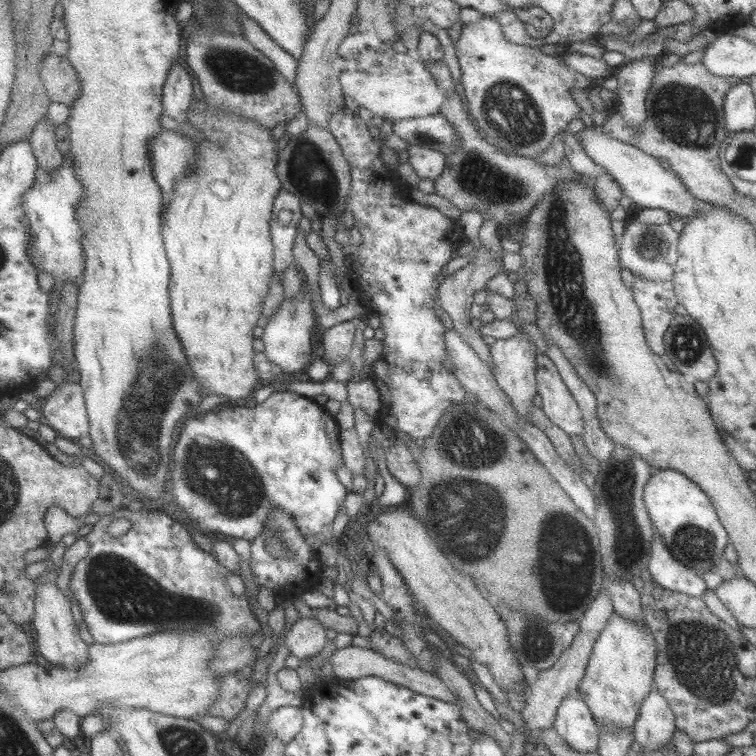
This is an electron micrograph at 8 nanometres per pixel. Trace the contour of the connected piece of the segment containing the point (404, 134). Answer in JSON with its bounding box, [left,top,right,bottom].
[391,113,458,156]

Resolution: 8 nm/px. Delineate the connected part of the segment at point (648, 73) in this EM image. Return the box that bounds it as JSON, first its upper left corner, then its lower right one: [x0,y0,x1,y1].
[614,57,655,127]

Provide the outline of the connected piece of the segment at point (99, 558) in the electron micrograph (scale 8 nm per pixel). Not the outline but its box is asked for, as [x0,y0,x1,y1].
[69,508,261,644]

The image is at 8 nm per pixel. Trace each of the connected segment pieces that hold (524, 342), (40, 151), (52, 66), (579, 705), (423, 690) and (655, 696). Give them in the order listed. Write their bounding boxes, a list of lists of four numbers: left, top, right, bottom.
[[488,333,536,424],[30,118,64,172],[42,54,83,107],[552,693,599,752],[325,645,457,706],[632,689,675,754]]

